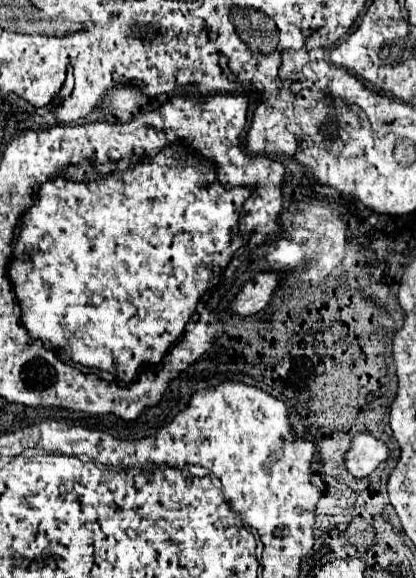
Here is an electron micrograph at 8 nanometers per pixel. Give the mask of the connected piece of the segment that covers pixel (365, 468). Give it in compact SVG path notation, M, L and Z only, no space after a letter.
M358 434L346 454L346 466L356 478L364 478L386 462L388 454L390 450L382 440L370 434Z

